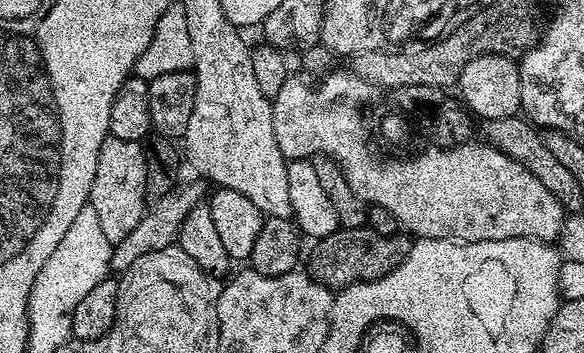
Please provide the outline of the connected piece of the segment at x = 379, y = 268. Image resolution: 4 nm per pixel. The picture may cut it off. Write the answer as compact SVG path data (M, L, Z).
M366 226L362 228L339 227L333 234L329 234L314 245L309 275L318 284L324 284L332 290L342 290L354 284L364 284L381 278L397 266L401 266L401 262L405 262L409 254L412 243L412 237L407 234L382 236Z

